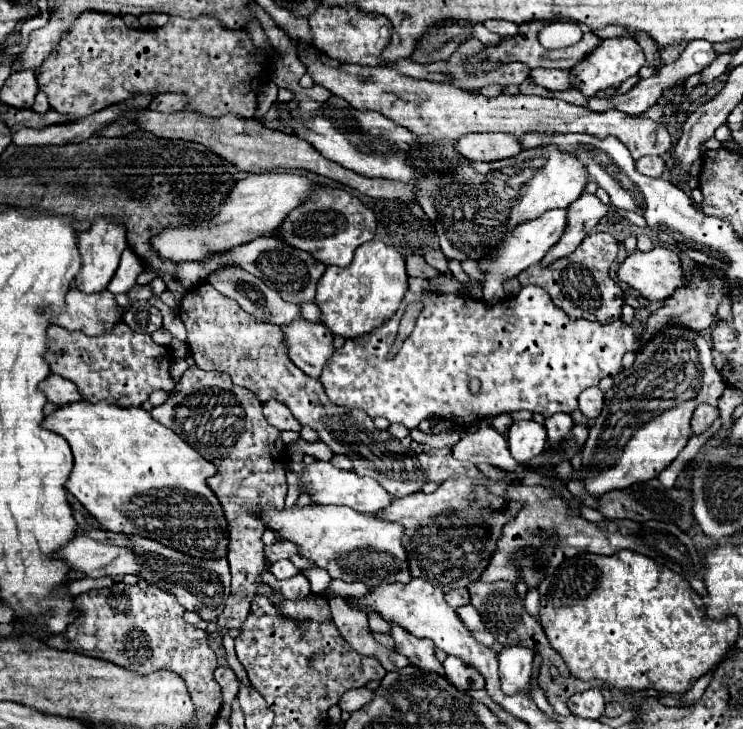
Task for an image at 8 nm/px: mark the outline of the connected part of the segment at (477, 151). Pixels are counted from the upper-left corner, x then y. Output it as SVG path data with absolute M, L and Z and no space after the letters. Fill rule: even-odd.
M470 133L458 141L458 151L472 161L500 161L522 151L522 143L510 133Z

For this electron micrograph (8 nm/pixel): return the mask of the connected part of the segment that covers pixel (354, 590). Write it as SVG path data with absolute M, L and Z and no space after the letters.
M330 581L328 589L324 591L324 597L330 599L334 595L338 597L364 597L368 593L368 587L364 583L342 583L342 581Z

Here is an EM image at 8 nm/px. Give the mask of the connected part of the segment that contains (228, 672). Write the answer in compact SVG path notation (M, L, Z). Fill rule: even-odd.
M218 667L218 669L214 671L214 679L216 679L216 683L218 683L220 689L222 689L224 703L232 703L232 699L234 699L236 693L238 693L238 687L240 687L234 671L232 671L230 667Z

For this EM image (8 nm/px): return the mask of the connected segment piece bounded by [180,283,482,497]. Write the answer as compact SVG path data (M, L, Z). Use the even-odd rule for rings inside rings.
M202 283L182 297L180 317L188 331L188 349L200 369L228 373L236 385L252 391L260 399L260 403L266 403L270 399L280 401L292 411L300 425L312 427L320 435L320 441L332 449L332 453L348 455L354 463L356 475L376 479L394 497L412 495L420 491L428 481L444 483L454 475L482 475L472 463L456 461L450 455L448 447L430 449L428 453L420 455L402 453L400 441L392 437L386 439L386 431L374 427L374 421L366 415L366 411L346 409L330 403L326 391L322 389L322 383L308 377L288 359L282 345L280 327L254 319L250 313L242 311L230 297L214 291L210 283Z

